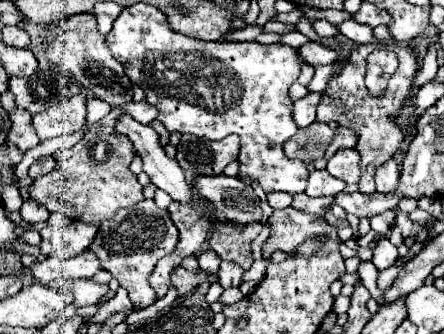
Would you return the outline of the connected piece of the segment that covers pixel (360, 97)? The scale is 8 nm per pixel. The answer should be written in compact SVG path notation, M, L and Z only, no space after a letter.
M357 46L351 52L349 62L343 68L343 72L337 78L329 80L327 88L323 90L319 114L317 114L319 122L337 122L337 124L347 126L347 128L357 132L357 136L359 136L357 152L361 154L361 180L359 180L359 192L361 194L373 194L375 192L375 182L373 182L375 168L381 166L383 162L387 162L401 148L401 142L403 142L401 128L395 122L391 122L387 116L389 116L389 112L395 112L401 106L401 102L405 100L405 96L409 92L409 84L419 70L415 54L407 48L397 48L399 68L393 74L393 78L389 80L387 92L383 94L383 98L371 98L367 94L367 88L363 82L365 80L365 58L367 58L367 54L369 54L367 46Z

